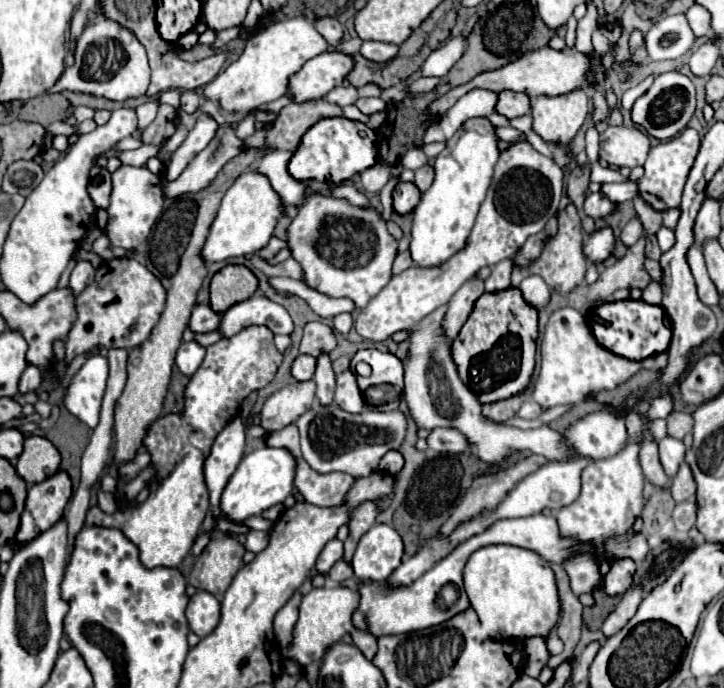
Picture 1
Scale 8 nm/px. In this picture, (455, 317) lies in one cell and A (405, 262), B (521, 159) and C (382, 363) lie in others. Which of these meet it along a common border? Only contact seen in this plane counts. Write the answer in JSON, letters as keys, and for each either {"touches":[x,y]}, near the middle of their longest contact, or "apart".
{"A":"apart","B":{"touches":[459,287]},"C":"apart"}

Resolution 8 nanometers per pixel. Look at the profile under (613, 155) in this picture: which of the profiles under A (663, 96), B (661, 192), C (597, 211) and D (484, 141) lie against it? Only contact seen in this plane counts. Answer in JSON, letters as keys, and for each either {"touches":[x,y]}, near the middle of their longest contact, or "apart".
{"A":{"touches":[642,130]},"B":{"touches":[646,157]},"C":"apart","D":"apart"}

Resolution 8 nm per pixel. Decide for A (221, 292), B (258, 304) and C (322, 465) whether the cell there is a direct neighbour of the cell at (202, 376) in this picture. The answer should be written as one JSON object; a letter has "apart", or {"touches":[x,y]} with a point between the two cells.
{"A":"apart","B":{"touches":[251,325]},"C":"apart"}

